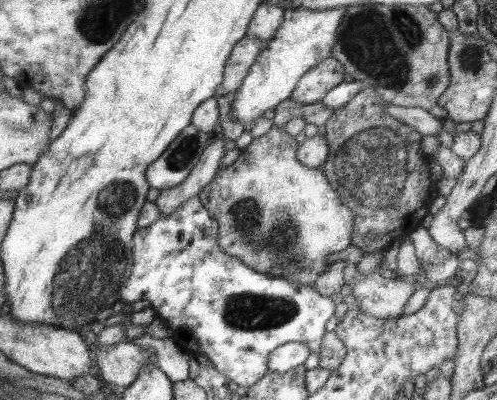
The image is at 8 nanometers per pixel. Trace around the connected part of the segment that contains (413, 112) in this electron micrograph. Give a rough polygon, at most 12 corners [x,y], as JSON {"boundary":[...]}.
{"boundary":[[386,103],[386,114],[422,135],[443,124],[429,111]]}

